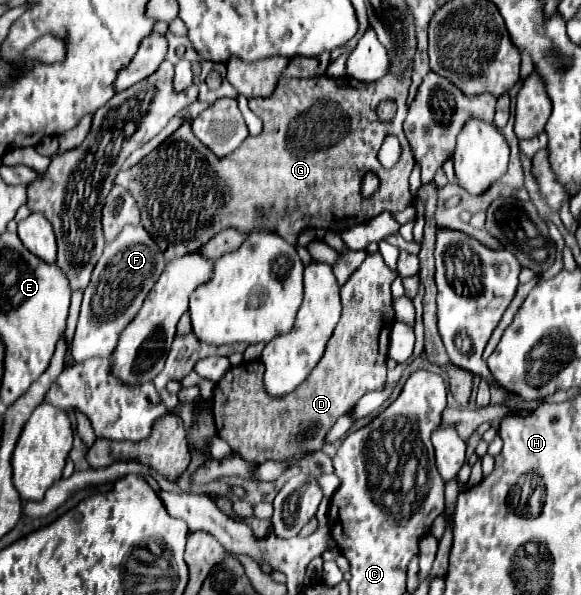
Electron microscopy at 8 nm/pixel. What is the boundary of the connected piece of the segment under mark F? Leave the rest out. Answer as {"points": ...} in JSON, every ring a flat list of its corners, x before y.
{"points":[[124,226,120,236,106,244,102,258,92,272,92,280,84,290,82,310,72,342,72,356,76,362,84,362,88,358,110,358,116,348,118,334,136,316,164,266,166,262,160,248,142,226]]}

